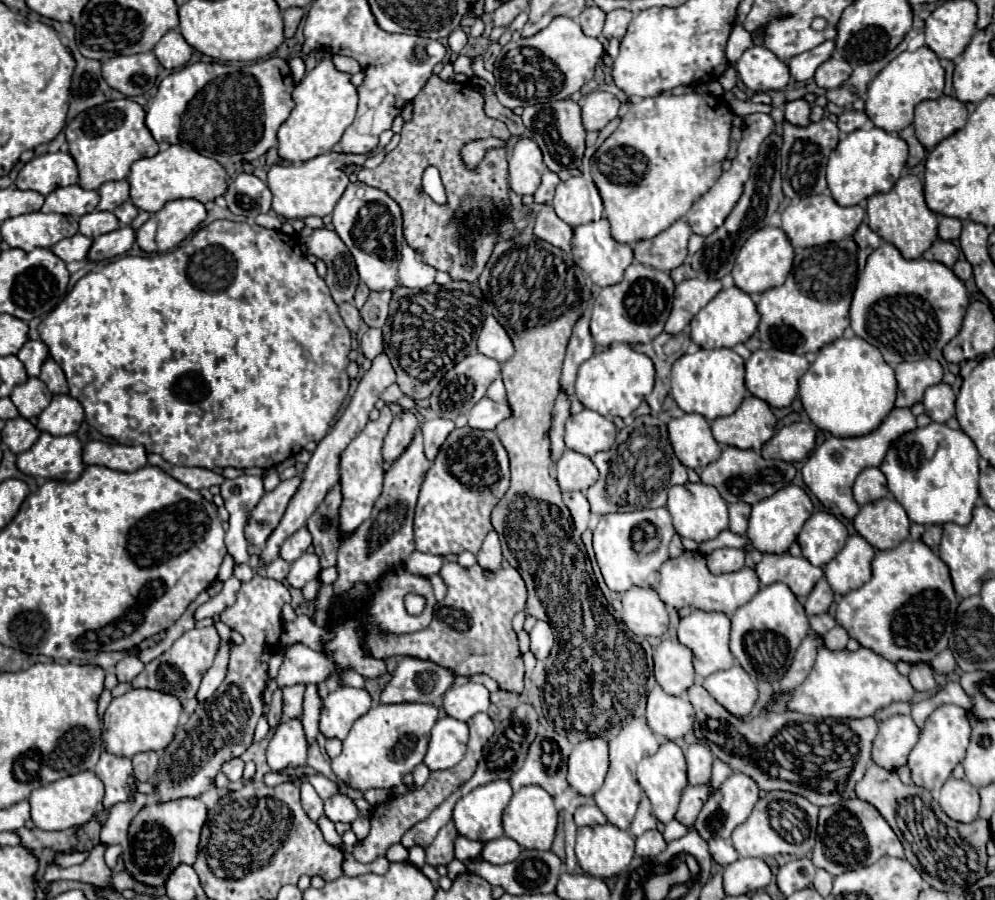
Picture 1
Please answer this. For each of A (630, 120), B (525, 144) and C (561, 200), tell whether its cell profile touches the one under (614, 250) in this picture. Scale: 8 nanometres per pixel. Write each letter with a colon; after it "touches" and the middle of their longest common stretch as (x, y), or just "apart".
A: touches (612, 235)
B: apart
C: touches (588, 222)

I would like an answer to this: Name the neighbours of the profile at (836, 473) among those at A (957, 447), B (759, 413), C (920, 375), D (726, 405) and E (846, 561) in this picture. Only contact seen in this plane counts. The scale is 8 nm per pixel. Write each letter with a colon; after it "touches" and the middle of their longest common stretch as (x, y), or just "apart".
A: touches (893, 441)
B: apart
C: touches (903, 407)
D: apart
E: apart

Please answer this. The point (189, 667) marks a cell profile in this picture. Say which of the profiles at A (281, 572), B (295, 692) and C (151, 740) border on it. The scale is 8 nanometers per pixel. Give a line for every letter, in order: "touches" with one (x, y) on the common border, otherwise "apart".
A: apart
B: apart
C: touches (160, 691)

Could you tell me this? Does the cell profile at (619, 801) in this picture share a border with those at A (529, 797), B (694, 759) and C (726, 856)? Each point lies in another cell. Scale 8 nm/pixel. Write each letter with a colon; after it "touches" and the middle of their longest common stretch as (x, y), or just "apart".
A: apart
B: apart
C: apart

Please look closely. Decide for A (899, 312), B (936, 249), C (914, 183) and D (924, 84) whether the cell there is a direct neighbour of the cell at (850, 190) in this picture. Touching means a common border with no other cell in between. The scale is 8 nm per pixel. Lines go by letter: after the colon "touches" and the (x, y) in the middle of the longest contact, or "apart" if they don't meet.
A: apart
B: apart
C: touches (885, 191)
D: touches (883, 129)

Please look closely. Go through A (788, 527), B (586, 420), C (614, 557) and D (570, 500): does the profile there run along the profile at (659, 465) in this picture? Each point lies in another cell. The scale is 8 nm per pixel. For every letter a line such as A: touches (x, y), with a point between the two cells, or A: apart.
A: apart
B: touches (607, 449)
C: touches (631, 511)
D: touches (589, 505)

